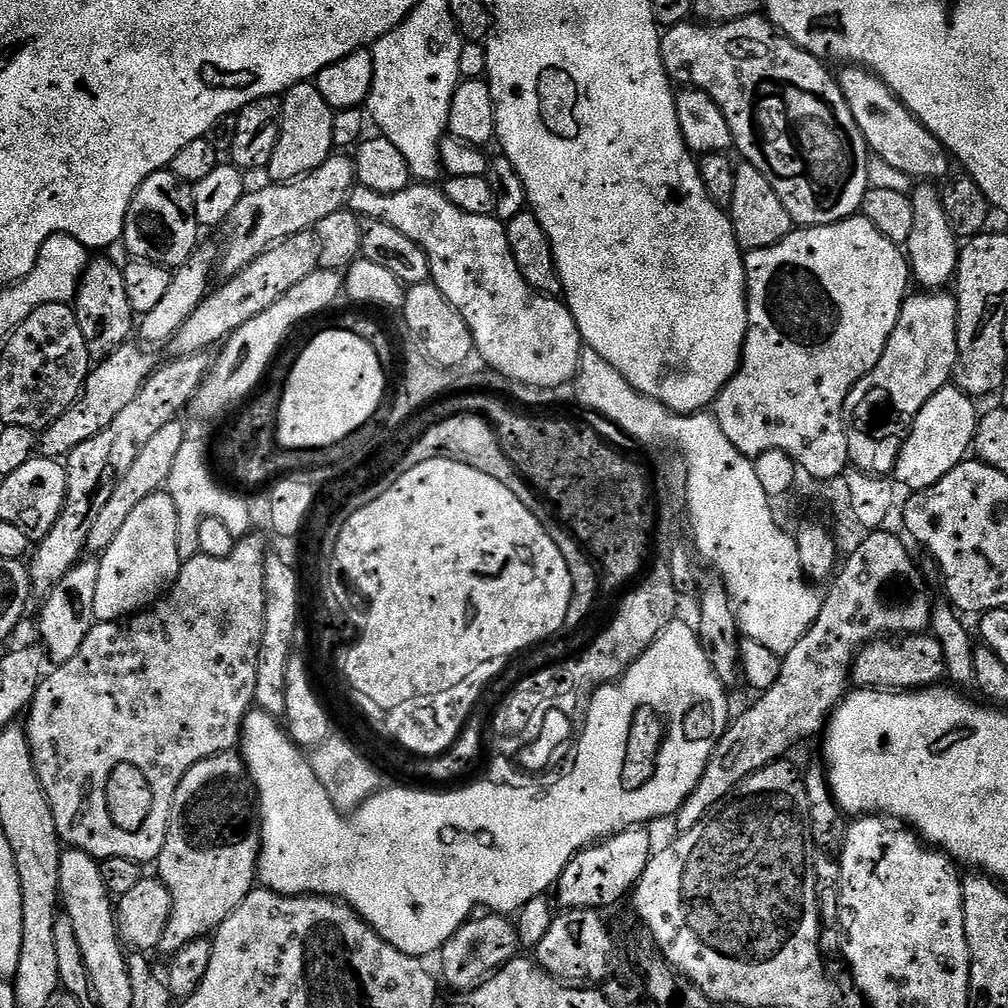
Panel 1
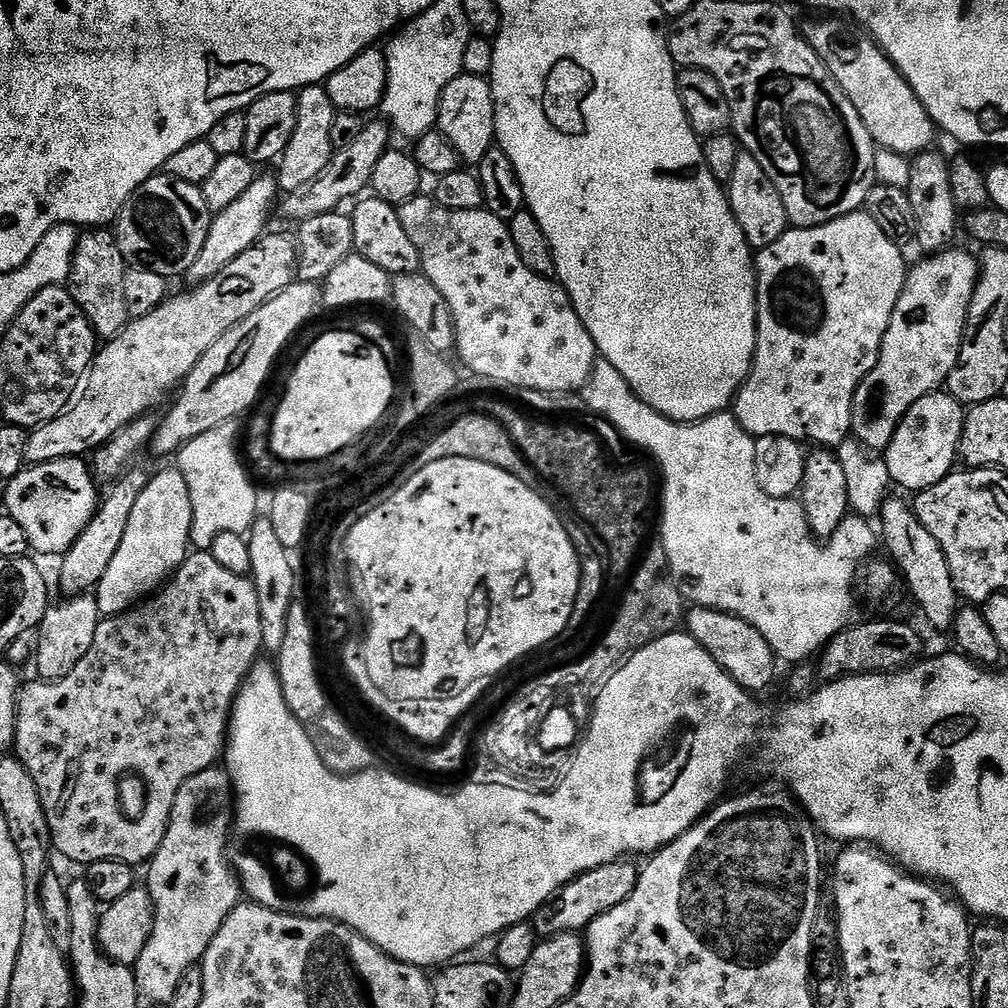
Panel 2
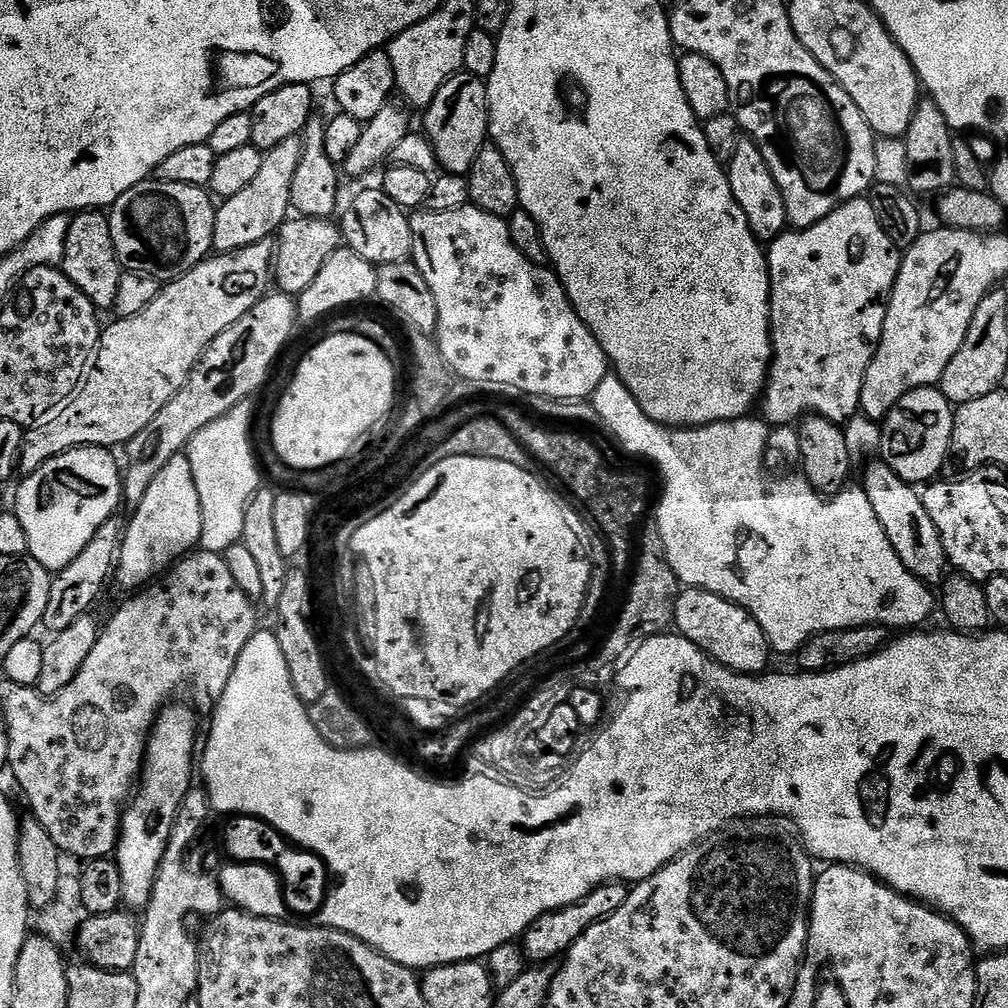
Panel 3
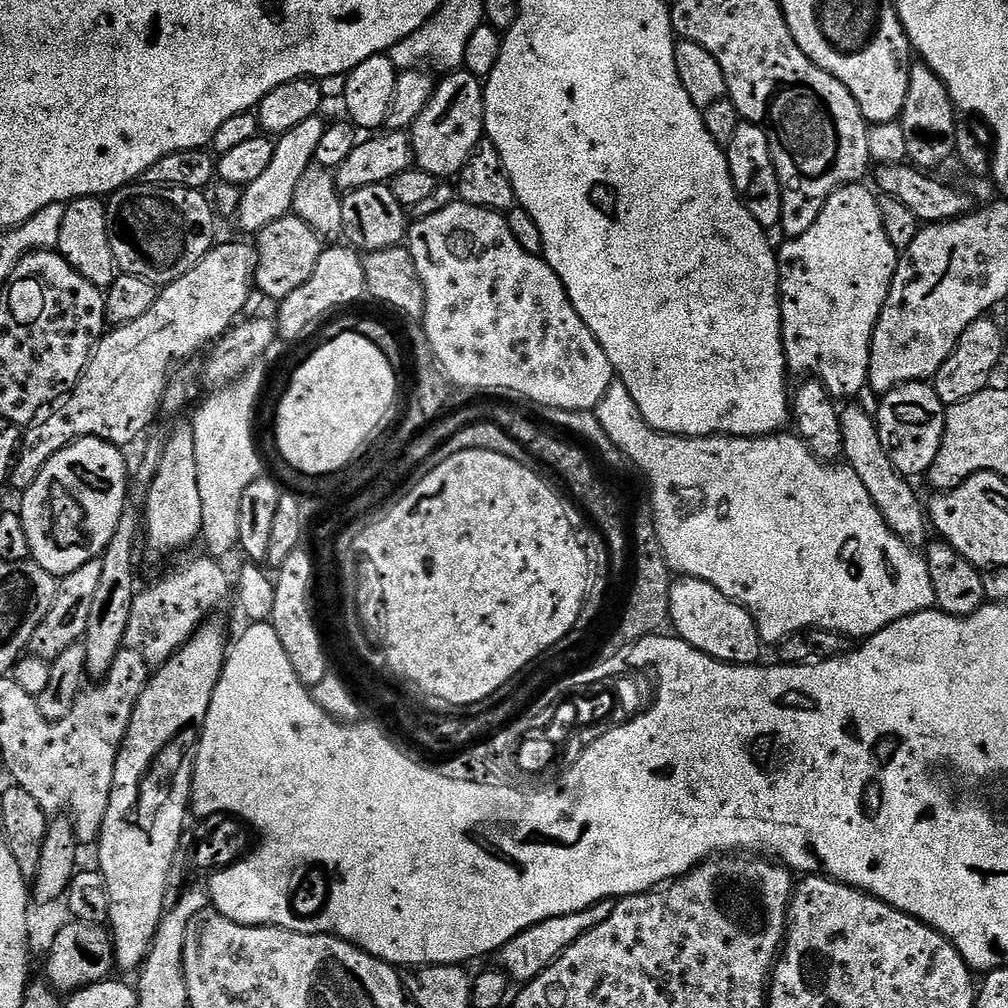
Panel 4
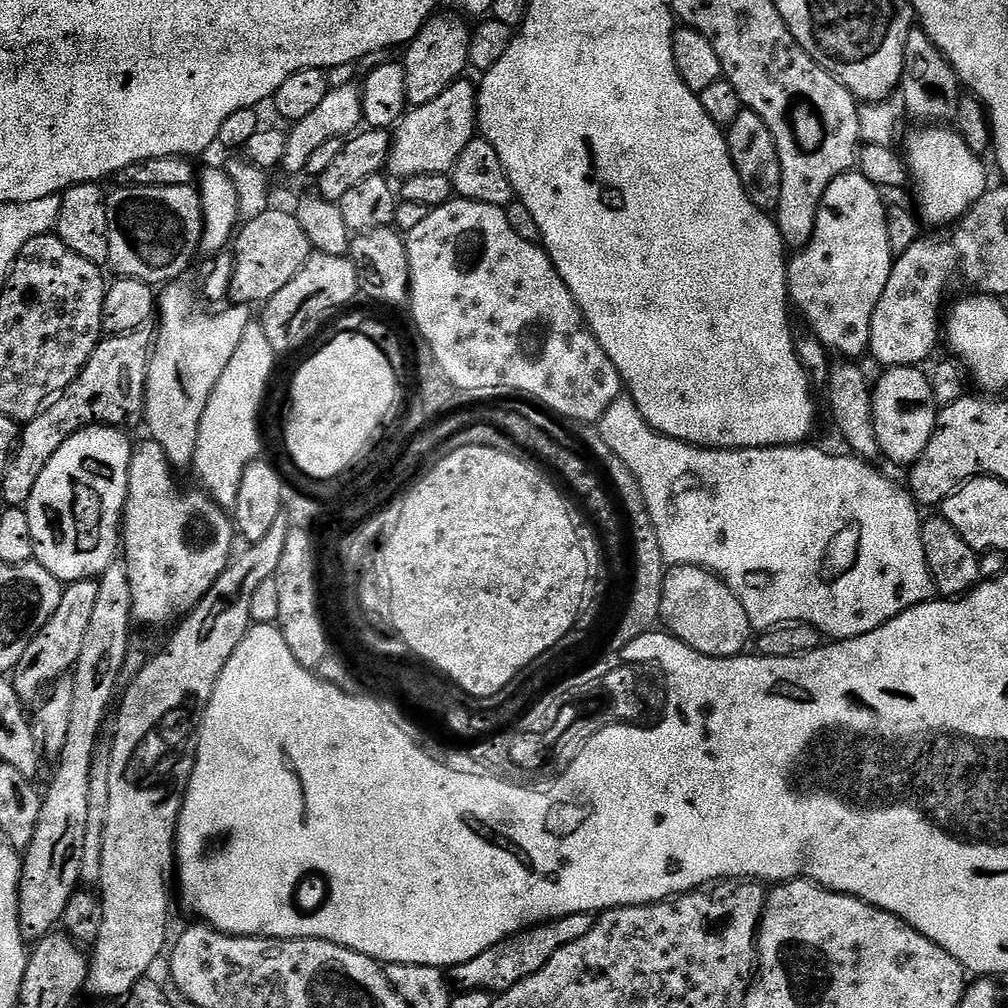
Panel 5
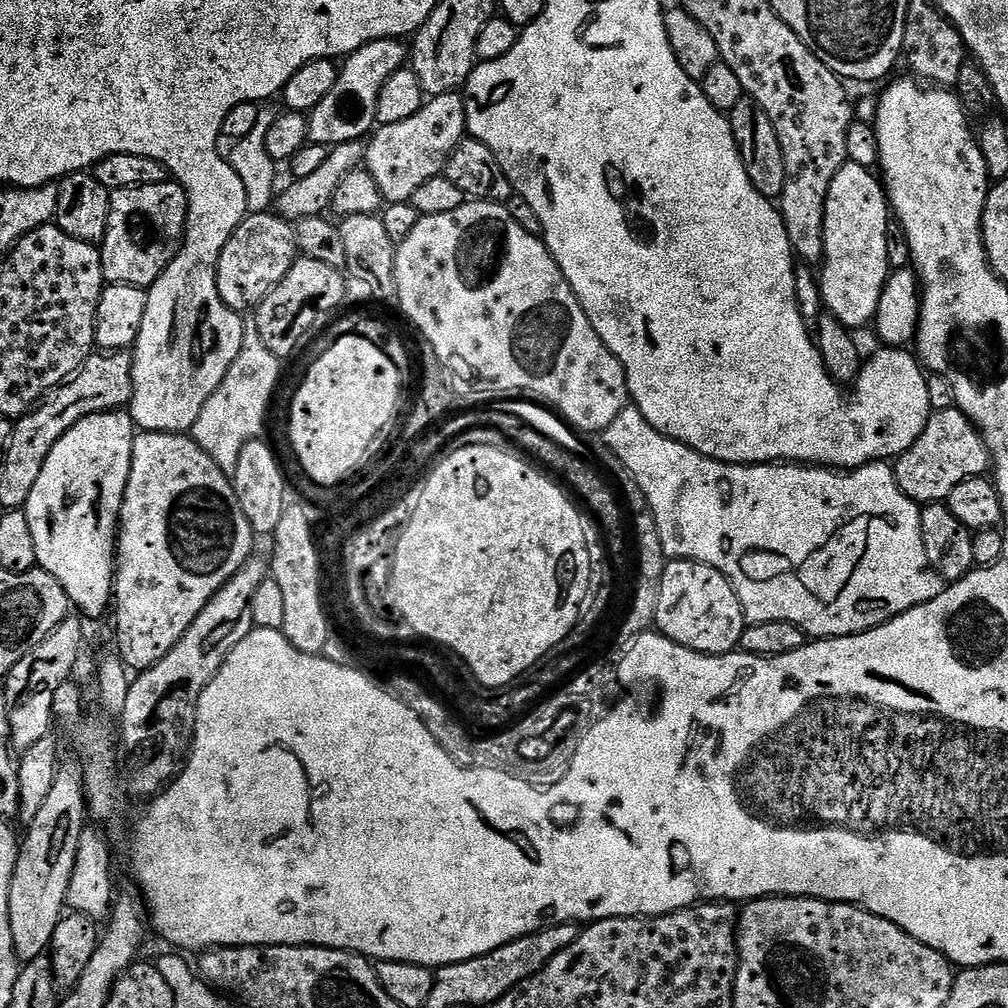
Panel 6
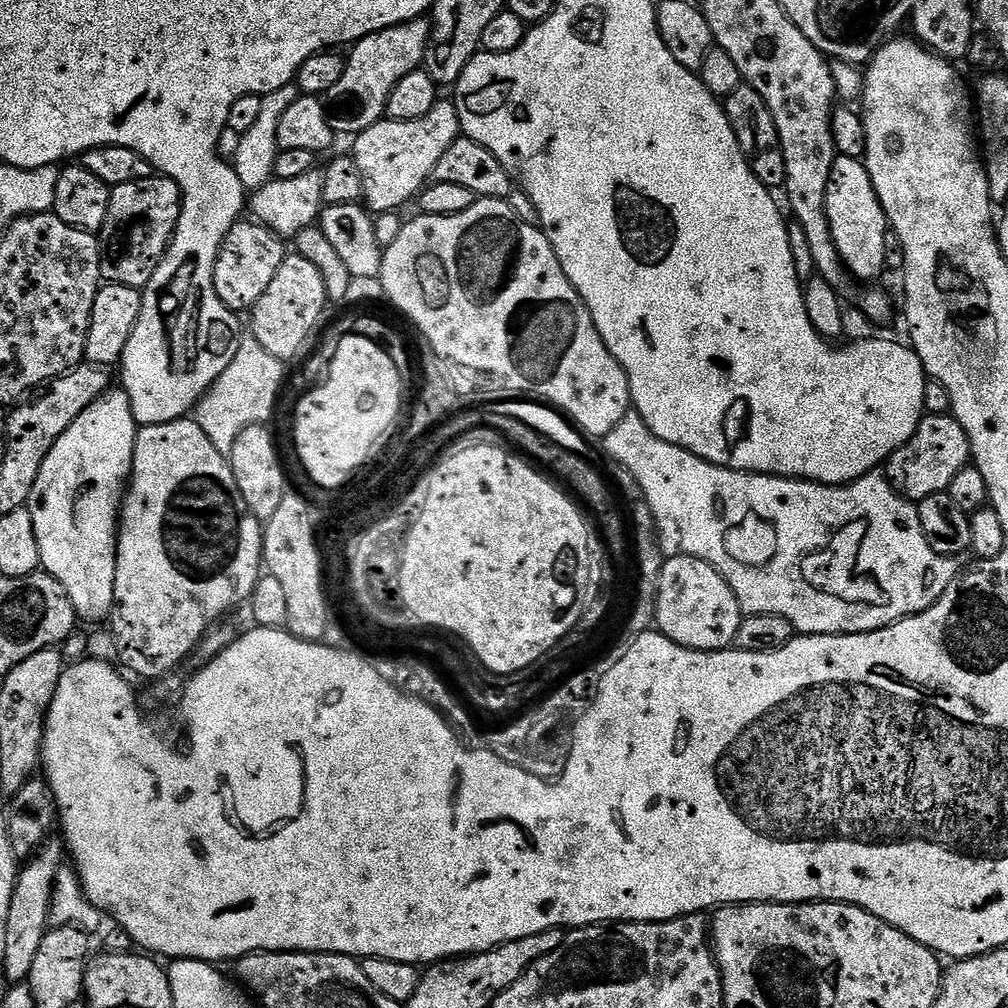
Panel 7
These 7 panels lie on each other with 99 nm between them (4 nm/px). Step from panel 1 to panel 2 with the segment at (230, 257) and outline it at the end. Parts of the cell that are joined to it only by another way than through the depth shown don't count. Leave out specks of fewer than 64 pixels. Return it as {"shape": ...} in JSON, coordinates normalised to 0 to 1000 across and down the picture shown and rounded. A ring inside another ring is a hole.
{"shape":[[[380,118],[377,119],[371,120],[370,123],[369,120],[362,122],[359,134],[349,144],[332,148],[329,160],[325,162],[321,172],[314,179],[306,183],[305,187],[299,187],[298,189],[281,195],[280,206],[282,202],[282,210],[288,217],[294,218],[293,220],[301,220],[315,212],[332,210],[341,204],[337,202],[343,201],[344,198],[352,199],[358,192],[366,189],[371,165],[375,165],[375,159],[379,157],[379,153],[383,153],[387,149],[387,143],[385,143],[387,127]]]}

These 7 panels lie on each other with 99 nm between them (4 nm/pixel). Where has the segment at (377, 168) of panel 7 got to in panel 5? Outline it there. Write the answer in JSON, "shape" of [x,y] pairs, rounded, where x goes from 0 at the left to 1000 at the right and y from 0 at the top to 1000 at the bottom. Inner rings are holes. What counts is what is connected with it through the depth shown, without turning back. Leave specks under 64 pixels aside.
{"shape":[[[457,77],[447,83],[431,101],[414,103],[402,111],[400,119],[388,132],[389,144],[385,150],[383,171],[400,181],[415,173],[444,173],[454,161],[454,153],[473,134],[471,82]]]}

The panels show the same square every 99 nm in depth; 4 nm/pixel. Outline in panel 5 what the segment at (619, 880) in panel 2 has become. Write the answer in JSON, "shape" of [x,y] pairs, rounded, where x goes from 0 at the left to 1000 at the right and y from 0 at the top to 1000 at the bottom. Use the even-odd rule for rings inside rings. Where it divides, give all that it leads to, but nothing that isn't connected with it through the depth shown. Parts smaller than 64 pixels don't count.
{"shape":[[[578,905],[553,913],[541,913],[530,921],[521,921],[511,929],[486,938],[486,942],[474,946],[474,950],[466,950],[466,954],[451,957],[446,964],[447,975],[456,976],[452,978],[460,982],[475,982],[489,986],[506,982],[514,978],[514,974],[526,970],[526,966],[534,966],[534,962],[538,962],[538,958],[542,958],[542,954],[546,954],[546,950],[550,950],[550,946],[554,946],[558,938],[565,938],[565,935],[573,935],[573,931],[585,927],[591,915],[592,910],[588,906]]]}

